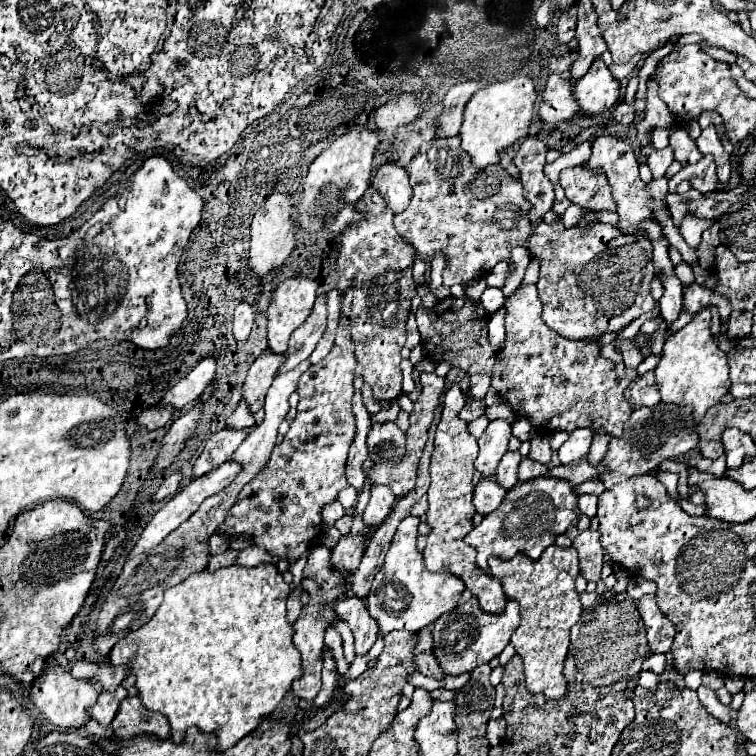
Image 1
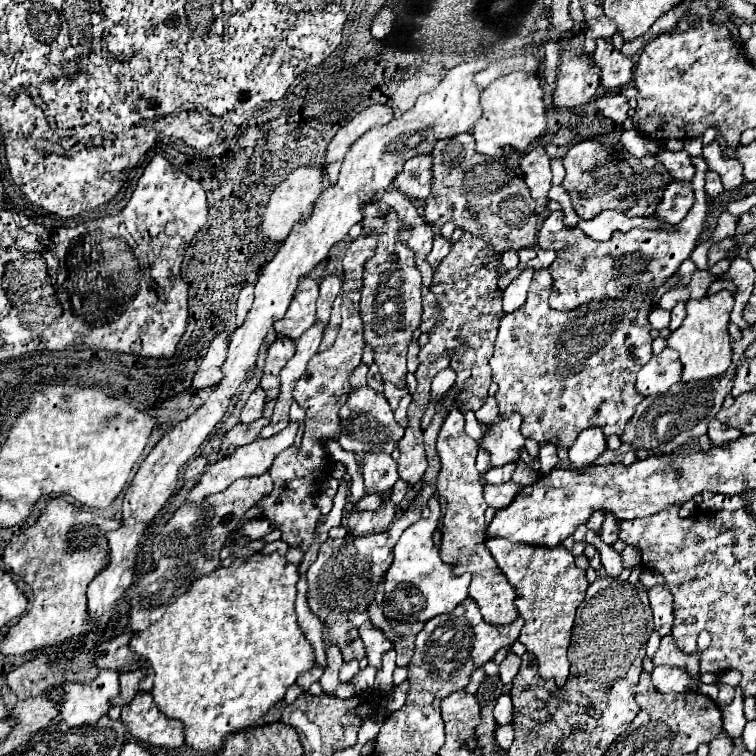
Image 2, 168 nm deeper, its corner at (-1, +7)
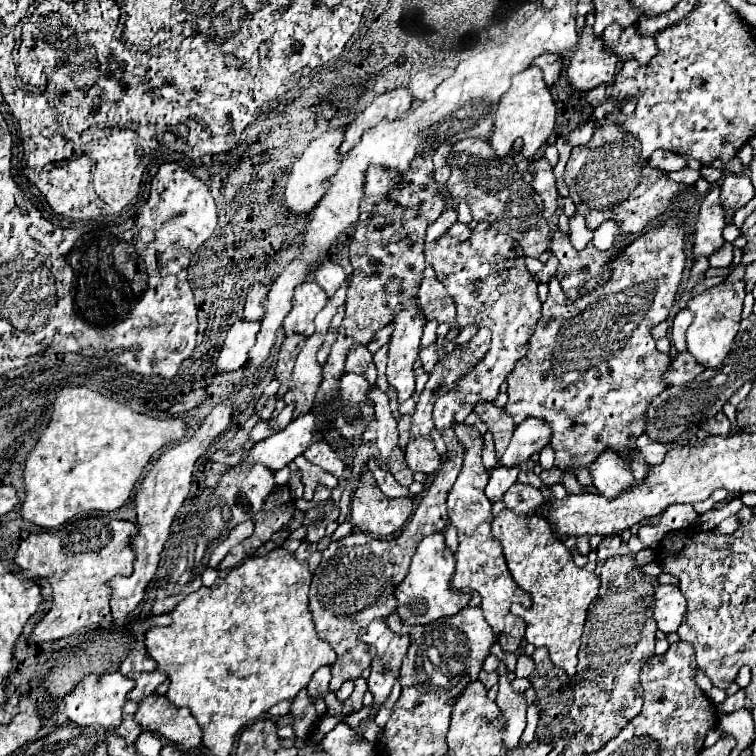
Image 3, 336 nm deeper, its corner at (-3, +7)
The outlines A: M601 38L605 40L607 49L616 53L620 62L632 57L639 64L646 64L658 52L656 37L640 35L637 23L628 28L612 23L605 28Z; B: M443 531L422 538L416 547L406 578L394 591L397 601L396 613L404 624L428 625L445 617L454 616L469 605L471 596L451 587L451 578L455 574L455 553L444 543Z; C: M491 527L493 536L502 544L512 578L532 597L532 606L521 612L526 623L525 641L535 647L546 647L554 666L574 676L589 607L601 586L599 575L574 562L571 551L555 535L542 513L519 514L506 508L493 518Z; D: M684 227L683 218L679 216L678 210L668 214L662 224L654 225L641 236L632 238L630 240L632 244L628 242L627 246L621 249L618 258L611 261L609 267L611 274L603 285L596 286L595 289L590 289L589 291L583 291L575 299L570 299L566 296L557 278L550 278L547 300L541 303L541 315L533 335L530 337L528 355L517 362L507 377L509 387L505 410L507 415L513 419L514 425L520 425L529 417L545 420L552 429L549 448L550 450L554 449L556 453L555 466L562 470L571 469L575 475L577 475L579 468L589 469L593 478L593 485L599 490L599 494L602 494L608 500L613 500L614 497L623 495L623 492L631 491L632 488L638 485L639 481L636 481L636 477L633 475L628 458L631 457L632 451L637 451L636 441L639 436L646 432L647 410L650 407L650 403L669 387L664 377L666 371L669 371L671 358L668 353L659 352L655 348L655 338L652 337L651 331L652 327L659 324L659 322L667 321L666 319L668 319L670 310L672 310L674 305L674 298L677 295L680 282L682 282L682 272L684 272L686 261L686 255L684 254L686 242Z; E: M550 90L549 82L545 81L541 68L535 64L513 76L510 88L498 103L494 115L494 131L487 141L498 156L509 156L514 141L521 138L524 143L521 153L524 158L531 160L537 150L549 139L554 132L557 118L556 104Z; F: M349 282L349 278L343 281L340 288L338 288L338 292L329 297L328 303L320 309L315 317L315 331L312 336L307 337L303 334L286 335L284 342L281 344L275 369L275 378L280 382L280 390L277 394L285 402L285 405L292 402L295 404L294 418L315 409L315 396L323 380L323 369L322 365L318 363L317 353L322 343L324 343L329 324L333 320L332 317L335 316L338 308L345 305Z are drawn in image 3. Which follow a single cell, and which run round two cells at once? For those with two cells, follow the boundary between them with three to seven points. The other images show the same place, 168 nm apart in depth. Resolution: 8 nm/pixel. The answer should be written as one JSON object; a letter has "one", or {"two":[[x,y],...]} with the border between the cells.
{"A":"one","B":"one","C":"one","D":{"two":[[627,458],[616,451],[606,449],[592,463],[589,469]]},"E":"one","F":{"two":[[307,337],[294,360],[287,390],[280,397]]}}

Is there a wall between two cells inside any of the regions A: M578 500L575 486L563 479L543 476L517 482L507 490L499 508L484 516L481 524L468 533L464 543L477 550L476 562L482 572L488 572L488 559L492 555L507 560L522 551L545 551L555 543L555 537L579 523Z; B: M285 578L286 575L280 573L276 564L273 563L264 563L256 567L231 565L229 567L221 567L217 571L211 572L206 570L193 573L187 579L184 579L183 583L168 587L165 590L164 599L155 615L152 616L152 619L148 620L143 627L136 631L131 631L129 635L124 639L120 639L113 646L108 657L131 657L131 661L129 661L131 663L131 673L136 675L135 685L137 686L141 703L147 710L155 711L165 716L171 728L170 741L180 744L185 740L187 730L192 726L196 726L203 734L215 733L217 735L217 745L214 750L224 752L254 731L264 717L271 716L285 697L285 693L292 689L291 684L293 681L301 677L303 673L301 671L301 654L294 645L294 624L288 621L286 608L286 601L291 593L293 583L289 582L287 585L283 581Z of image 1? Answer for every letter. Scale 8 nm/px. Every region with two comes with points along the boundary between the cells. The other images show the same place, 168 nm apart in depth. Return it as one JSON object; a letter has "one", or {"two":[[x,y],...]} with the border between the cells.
{"A":"one","B":"one"}

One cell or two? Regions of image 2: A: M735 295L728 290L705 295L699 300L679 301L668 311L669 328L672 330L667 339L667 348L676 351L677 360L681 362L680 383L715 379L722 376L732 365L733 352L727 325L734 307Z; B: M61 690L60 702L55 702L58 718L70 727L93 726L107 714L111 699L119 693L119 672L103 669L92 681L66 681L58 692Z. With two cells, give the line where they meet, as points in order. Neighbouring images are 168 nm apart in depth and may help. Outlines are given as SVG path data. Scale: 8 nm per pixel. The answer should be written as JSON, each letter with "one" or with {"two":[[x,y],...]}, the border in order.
{"A":{"two":[[685,302],[685,316],[680,325],[672,331]]},"B":"one"}

